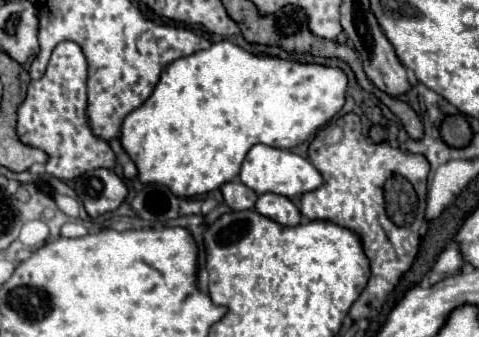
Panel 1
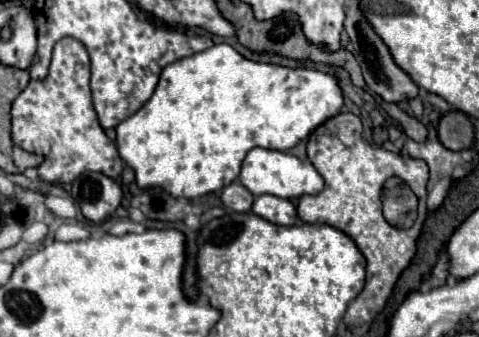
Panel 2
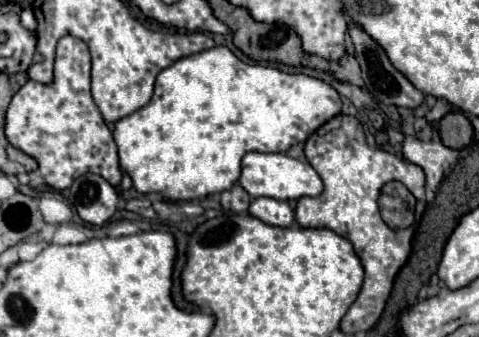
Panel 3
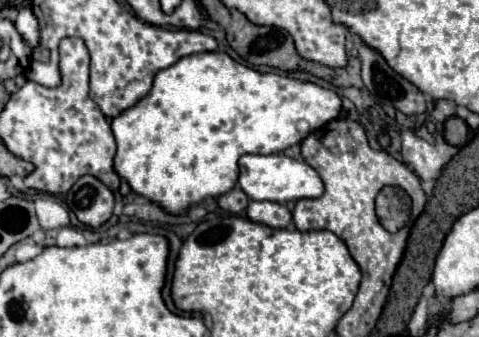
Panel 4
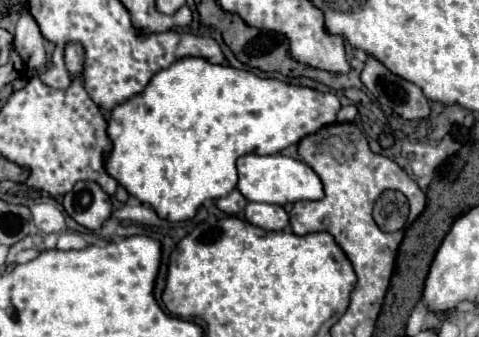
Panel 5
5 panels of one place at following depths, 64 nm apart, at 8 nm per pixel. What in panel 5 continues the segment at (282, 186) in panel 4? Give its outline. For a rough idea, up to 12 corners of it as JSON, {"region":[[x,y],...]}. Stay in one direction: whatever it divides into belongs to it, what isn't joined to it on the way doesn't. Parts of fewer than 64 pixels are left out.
{"region":[[244,154],[238,190],[250,202],[320,200],[308,164]]}

